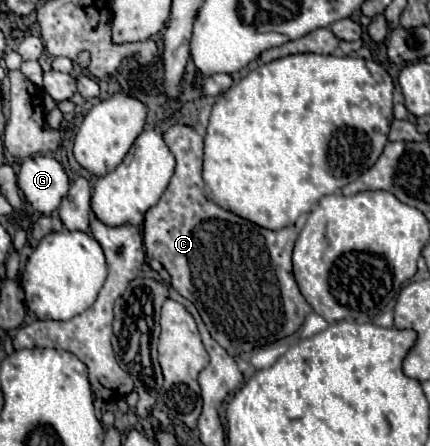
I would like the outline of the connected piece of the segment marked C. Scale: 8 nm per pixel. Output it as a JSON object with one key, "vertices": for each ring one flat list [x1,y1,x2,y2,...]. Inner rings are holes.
{"vertices":[[174,124,164,132,164,140,176,158,176,170,158,204,154,204,146,212,146,256,158,260,170,272,172,288,198,308,212,338,232,356,240,356,242,352,274,344,276,340,294,334,304,322,304,318,312,312,310,304,304,298,300,306,300,290,292,274,292,248,298,236,298,228,286,226,272,232,220,208,204,192,202,136,186,124]]}

